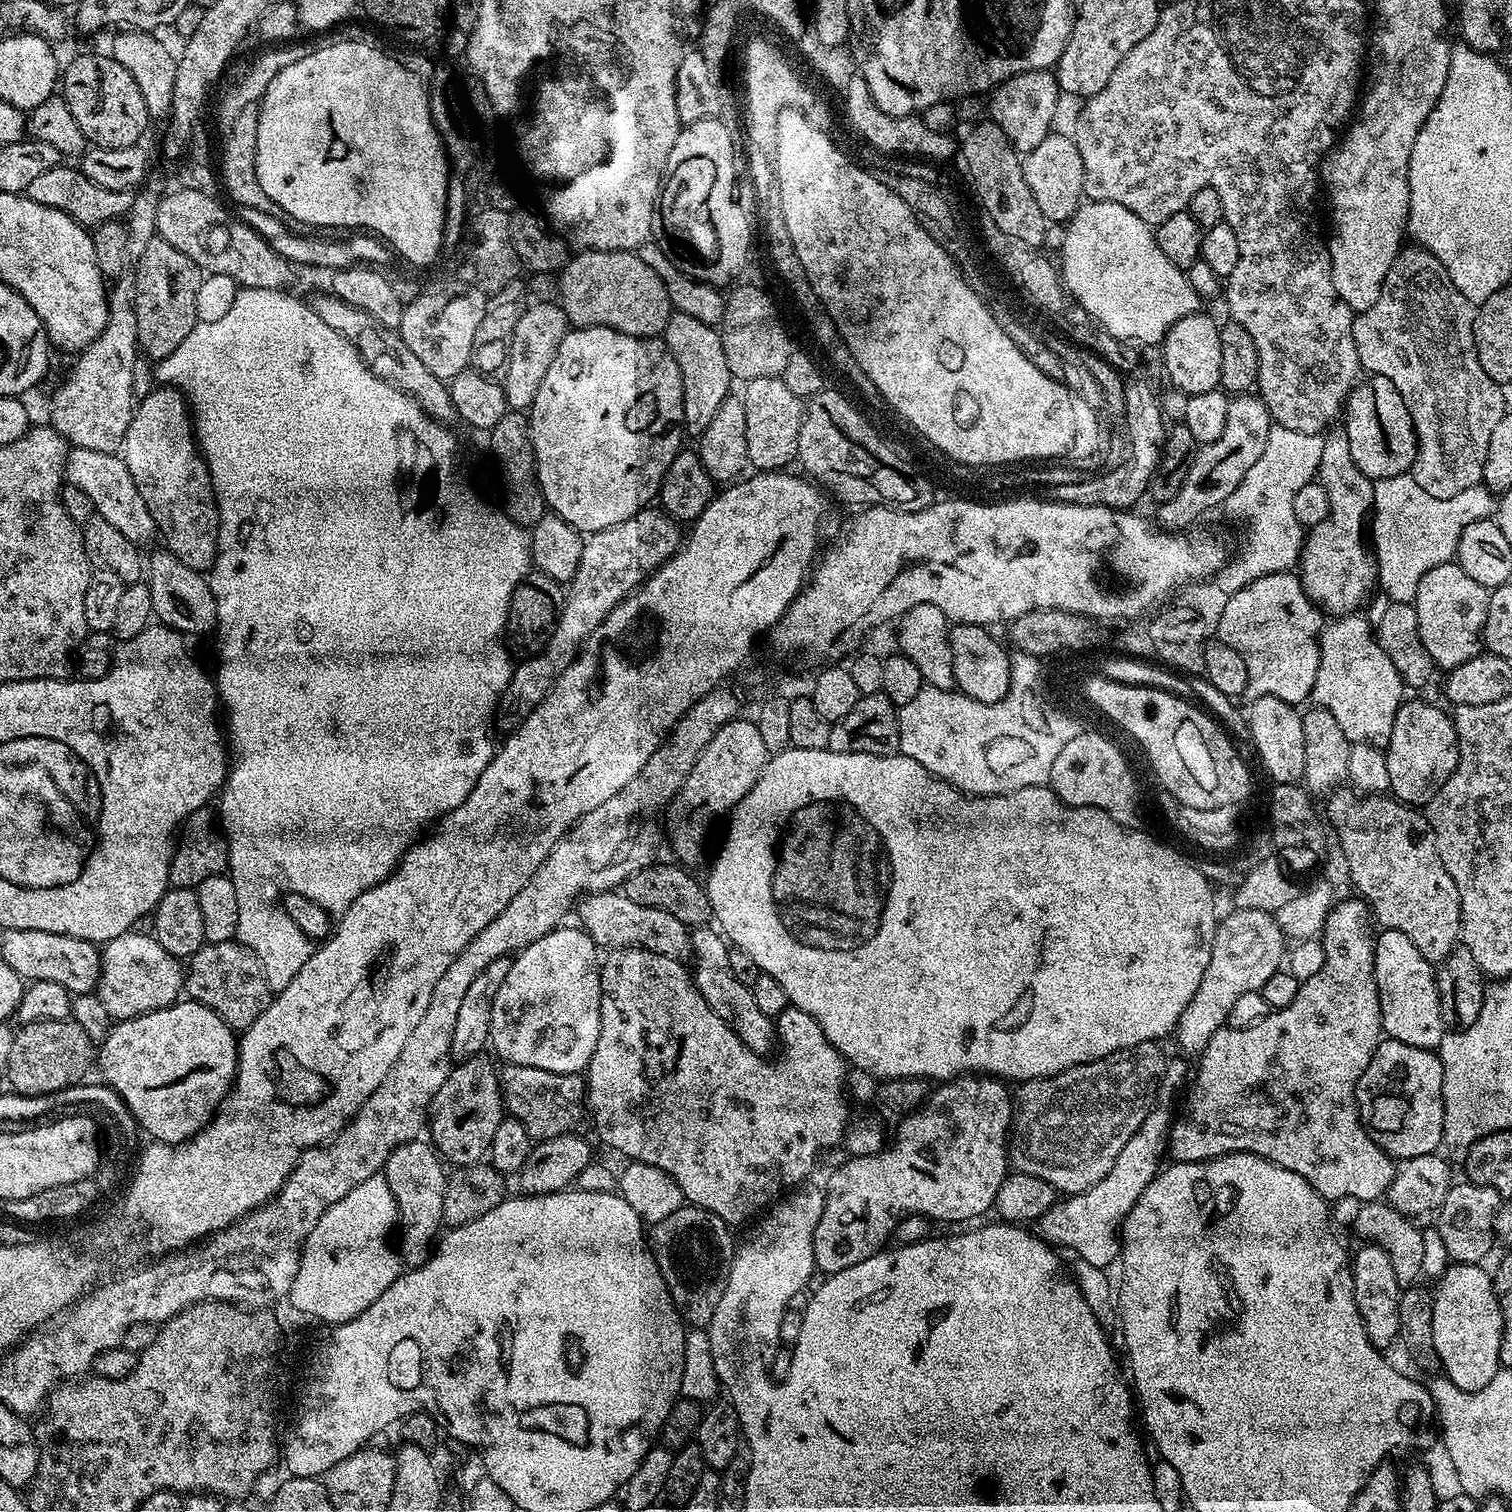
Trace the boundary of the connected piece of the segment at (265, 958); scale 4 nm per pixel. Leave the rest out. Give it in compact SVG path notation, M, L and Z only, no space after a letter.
M278 887L255 888L249 892L234 889L238 894L238 924L235 939L245 944L256 955L262 970L268 972L294 972L302 970L314 951L314 942L302 930L281 903L282 890Z

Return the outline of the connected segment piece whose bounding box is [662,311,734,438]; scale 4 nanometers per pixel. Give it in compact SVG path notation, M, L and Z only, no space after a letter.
M673 311L668 325L662 333L662 343L668 353L678 362L678 370L682 374L682 394L684 395L683 431L698 438L710 426L714 414L718 414L718 406L733 391L734 378L730 374L730 366L726 366L726 350L722 346L719 331L706 322L698 322L698 318L690 318L690 314Z

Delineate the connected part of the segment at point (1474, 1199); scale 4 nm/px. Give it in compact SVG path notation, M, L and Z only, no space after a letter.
M1471 1182L1453 1183L1435 1217L1440 1231L1440 1244L1449 1261L1458 1264L1480 1264L1488 1256L1496 1240L1496 1215L1502 1199L1498 1190Z

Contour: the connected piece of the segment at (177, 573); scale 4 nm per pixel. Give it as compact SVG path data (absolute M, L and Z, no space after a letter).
M159 551L146 560L146 583L155 619L188 638L204 636L207 632L215 633L218 628L216 603L209 577L205 573L196 572L184 562L178 562L172 552Z

